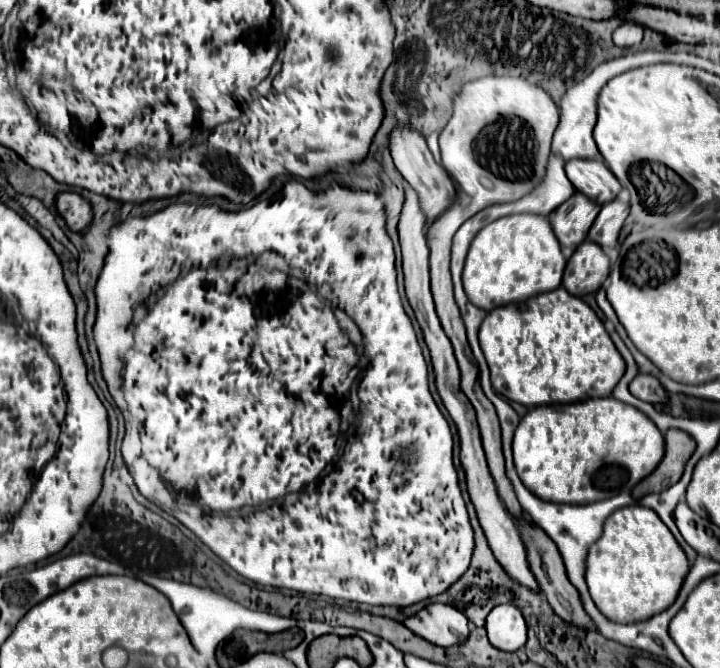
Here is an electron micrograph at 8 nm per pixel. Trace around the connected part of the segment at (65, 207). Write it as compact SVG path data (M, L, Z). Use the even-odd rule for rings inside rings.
M71 192L59 194L57 210L73 232L81 234L81 230L87 230L89 222L93 222L93 210L91 210L89 202L85 198L81 198L79 194L71 194Z

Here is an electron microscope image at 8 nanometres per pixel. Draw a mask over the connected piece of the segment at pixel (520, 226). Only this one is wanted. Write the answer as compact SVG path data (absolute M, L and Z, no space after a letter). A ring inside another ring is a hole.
M505 216L487 224L471 242L463 268L463 288L477 308L491 312L495 306L505 306L559 288L565 262L561 246L545 216Z

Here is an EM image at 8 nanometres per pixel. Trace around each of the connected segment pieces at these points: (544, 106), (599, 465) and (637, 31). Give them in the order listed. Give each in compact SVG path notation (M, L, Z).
M489 76L481 80L473 80L461 88L461 92L455 98L455 112L445 130L439 134L439 146L441 146L441 164L449 172L451 180L455 182L457 190L463 194L457 194L455 204L437 218L429 230L429 262L431 262L431 292L435 298L437 316L443 324L445 334L451 338L451 344L455 348L455 358L459 362L461 370L461 390L467 394L469 402L475 408L483 450L487 456L487 464L491 470L491 476L497 484L497 492L513 516L523 516L513 486L505 476L505 462L501 452L501 430L499 420L495 414L495 406L489 402L489 398L483 394L479 384L479 366L471 354L471 348L465 338L465 326L459 314L459 308L453 298L453 284L451 284L451 272L449 272L449 260L451 260L451 240L457 228L483 210L489 204L497 202L513 202L521 196L529 194L545 176L551 138L559 122L559 108L549 98L545 90L539 86L529 84L523 78L515 76Z
M613 396L531 408L517 426L513 438L513 458L521 482L537 494L537 498L561 504L589 504L597 502L599 494L605 500L621 492L631 492L637 482L647 478L657 468L663 454L665 442L657 426L637 408L615 400Z
M623 22L615 32L613 32L613 42L617 46L635 46L643 40L643 26L635 22Z

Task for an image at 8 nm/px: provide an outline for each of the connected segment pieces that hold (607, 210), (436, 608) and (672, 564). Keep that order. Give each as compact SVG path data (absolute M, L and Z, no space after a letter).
M613 200L603 204L599 216L595 218L589 230L589 240L597 242L601 248L615 248L627 214L629 214L629 204L625 202Z
M429 604L415 616L403 620L403 624L417 636L437 644L455 646L469 636L469 620L449 604Z
M639 504L615 510L587 556L587 584L593 602L609 620L621 624L643 622L669 608L687 572L689 562L679 542L653 510Z

